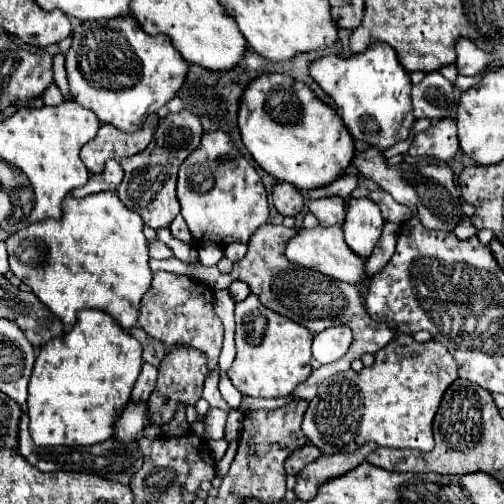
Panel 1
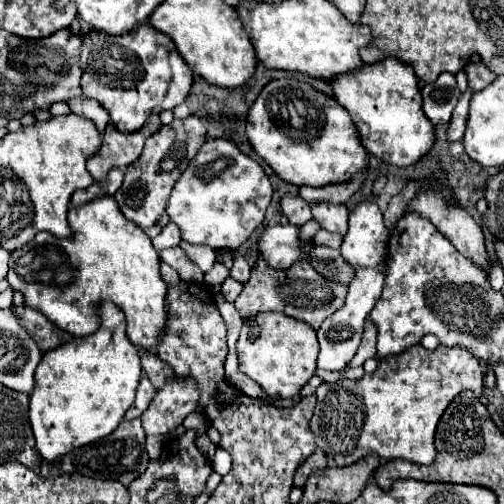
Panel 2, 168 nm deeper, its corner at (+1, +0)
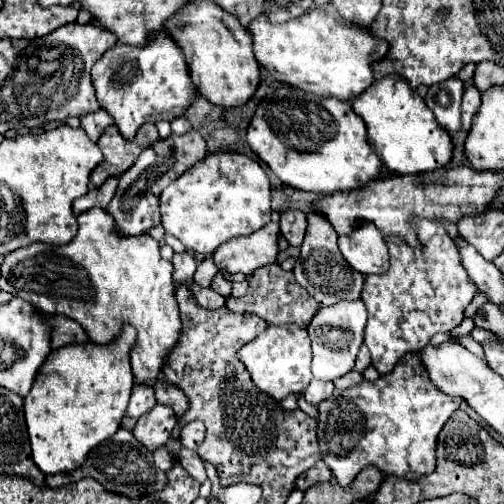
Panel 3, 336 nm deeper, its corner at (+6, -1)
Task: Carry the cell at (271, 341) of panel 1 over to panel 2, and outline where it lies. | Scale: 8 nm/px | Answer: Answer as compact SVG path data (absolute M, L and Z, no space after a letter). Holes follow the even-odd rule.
M258 313L250 323L244 323L236 343L240 371L260 385L270 397L292 399L308 383L316 369L318 341L308 323L276 313Z

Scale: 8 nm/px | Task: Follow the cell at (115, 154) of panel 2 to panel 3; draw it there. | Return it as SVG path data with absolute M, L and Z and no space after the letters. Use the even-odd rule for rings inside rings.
M151 124L151 136L147 142L141 140L125 140L117 126L109 126L103 136L99 138L99 148L105 156L105 160L91 172L91 184L97 188L101 186L109 176L121 176L125 170L129 170L139 154L143 152L145 144L153 144L159 138L157 128Z

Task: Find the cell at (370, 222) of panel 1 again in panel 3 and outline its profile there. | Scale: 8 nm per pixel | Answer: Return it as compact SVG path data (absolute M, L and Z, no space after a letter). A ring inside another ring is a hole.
M363 224L353 236L339 238L339 250L343 258L363 276L385 274L389 268L387 244L381 232L373 224Z

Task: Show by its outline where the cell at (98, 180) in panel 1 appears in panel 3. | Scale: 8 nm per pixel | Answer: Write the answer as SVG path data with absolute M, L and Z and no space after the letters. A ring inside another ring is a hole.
M111 176L109 180L105 180L105 184L101 184L99 188L91 188L85 196L77 198L73 202L73 212L75 216L79 216L81 212L87 212L91 208L107 208L109 200L115 196L115 190L117 190L117 178Z

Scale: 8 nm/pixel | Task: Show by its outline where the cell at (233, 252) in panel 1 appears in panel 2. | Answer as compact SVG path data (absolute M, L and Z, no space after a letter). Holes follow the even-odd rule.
M236 255L234 267L230 269L230 277L234 277L240 283L246 283L246 279L250 277L250 263L246 261L244 255Z

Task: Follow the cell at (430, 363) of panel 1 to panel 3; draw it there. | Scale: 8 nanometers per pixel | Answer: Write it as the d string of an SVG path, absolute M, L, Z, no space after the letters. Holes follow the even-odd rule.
M405 354L393 372L375 382L335 390L319 404L319 448L323 462L345 488L365 466L377 466L387 476L419 480L435 470L435 444L441 428L463 400L437 390L417 356Z

